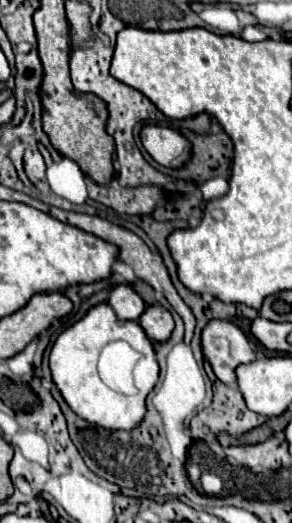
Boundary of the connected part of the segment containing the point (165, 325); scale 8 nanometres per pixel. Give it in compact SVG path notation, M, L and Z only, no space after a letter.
M150 304L140 316L140 326L144 328L144 332L154 344L160 344L168 340L170 332L174 330L174 320L172 320L172 314L164 306Z

